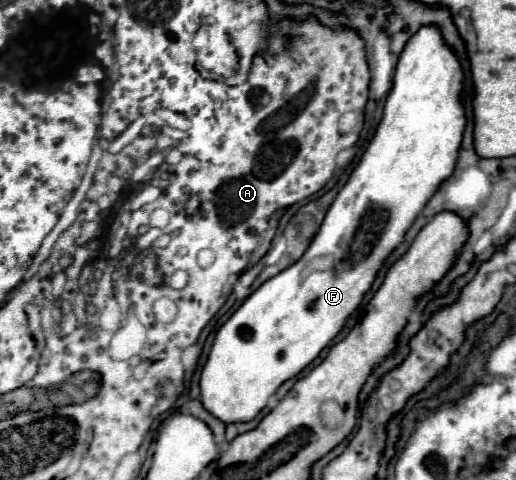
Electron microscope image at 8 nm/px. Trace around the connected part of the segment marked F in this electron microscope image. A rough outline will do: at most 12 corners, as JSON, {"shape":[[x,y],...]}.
{"shape":[[422,25],[306,253],[218,329],[200,401],[252,421],[454,173],[462,65]]}

